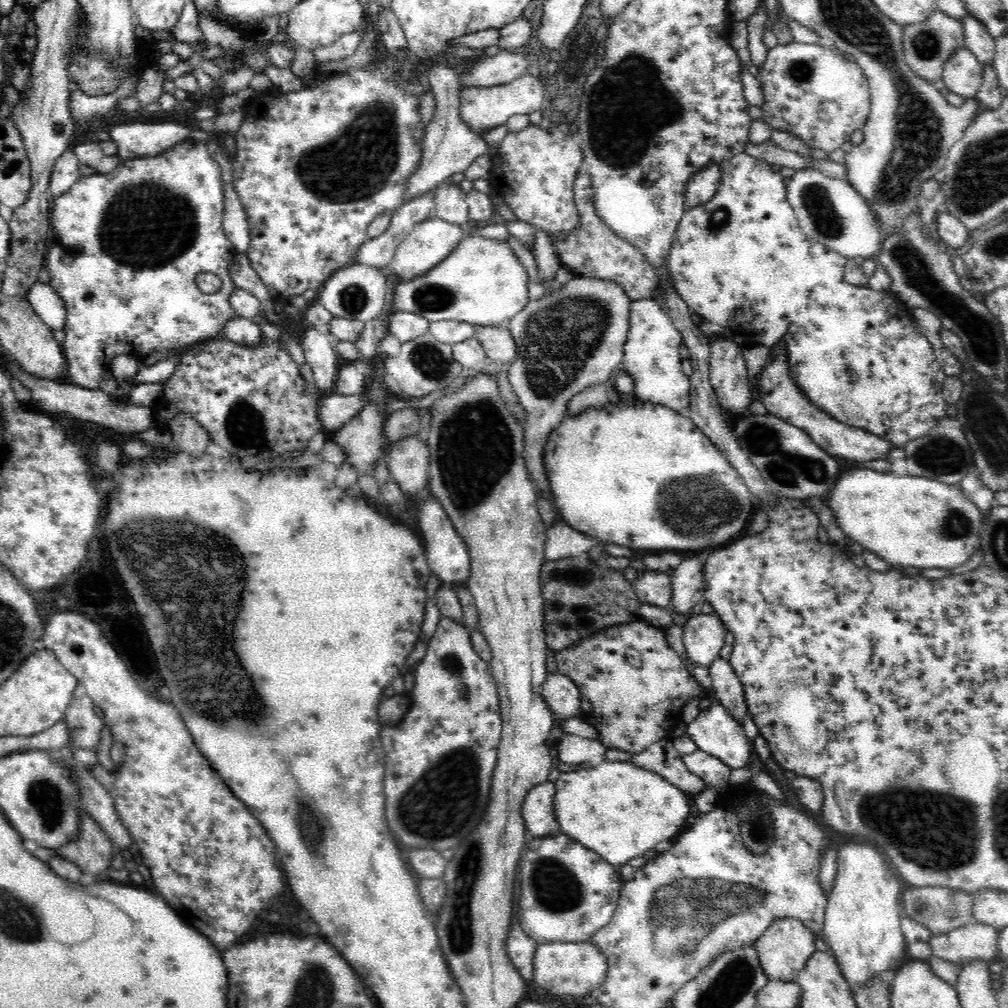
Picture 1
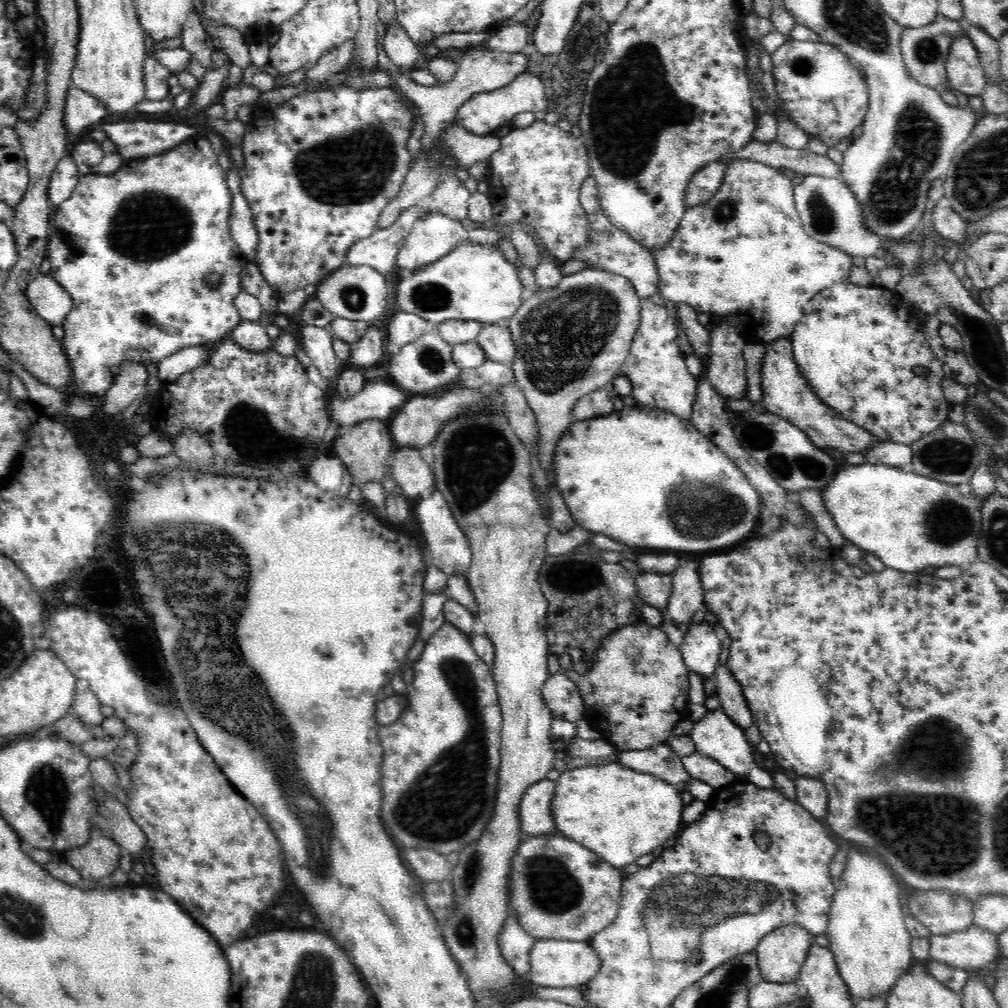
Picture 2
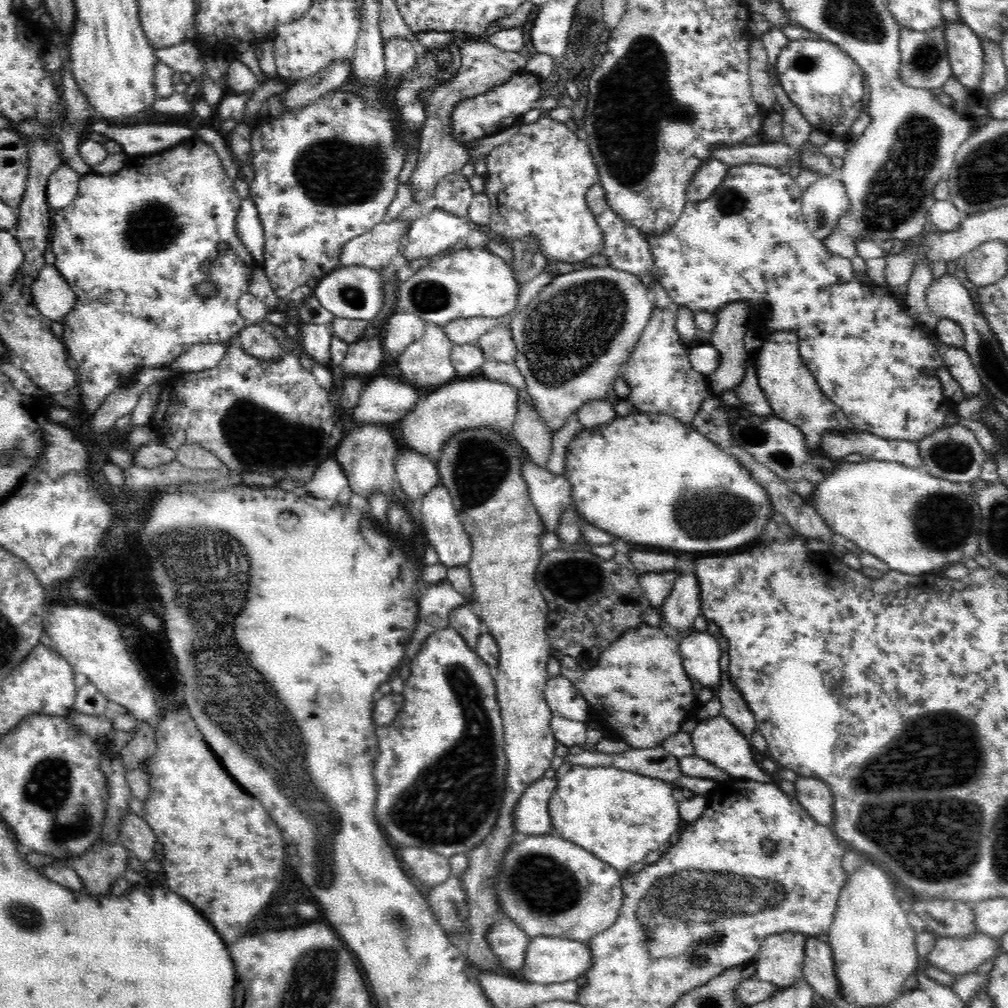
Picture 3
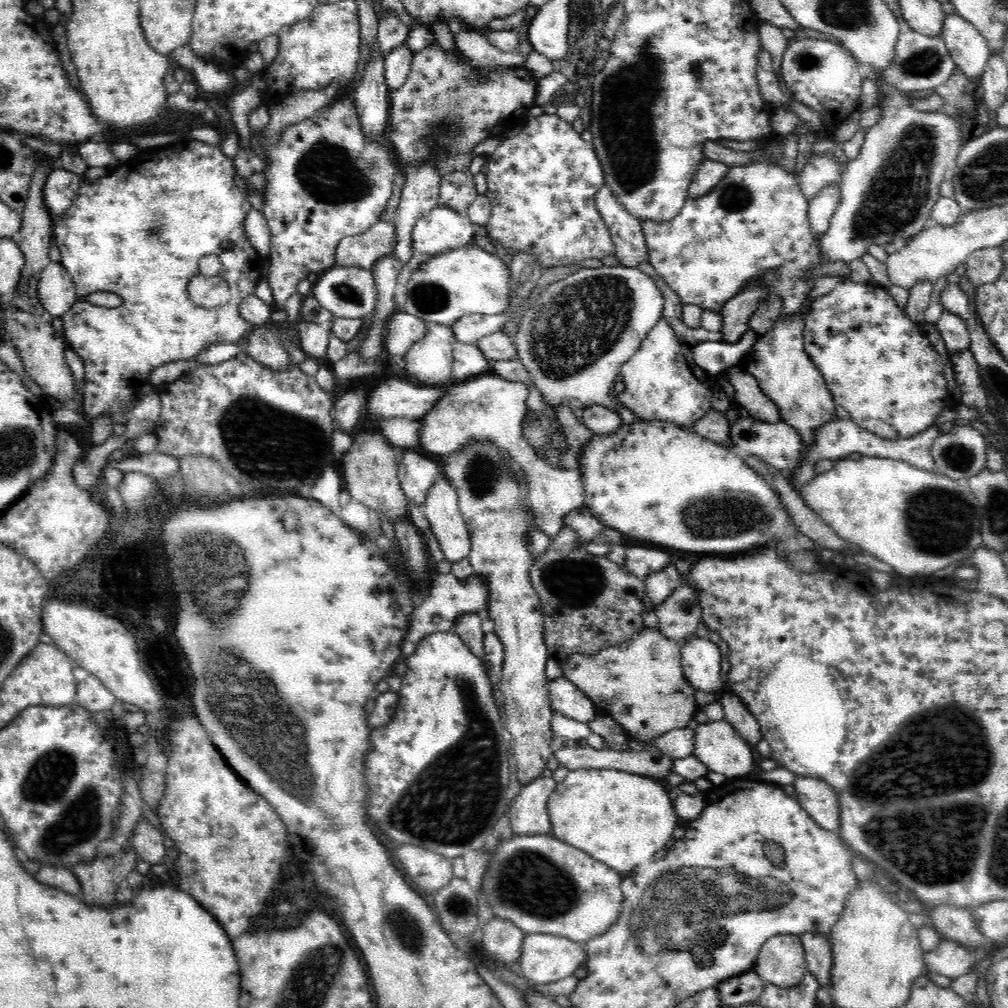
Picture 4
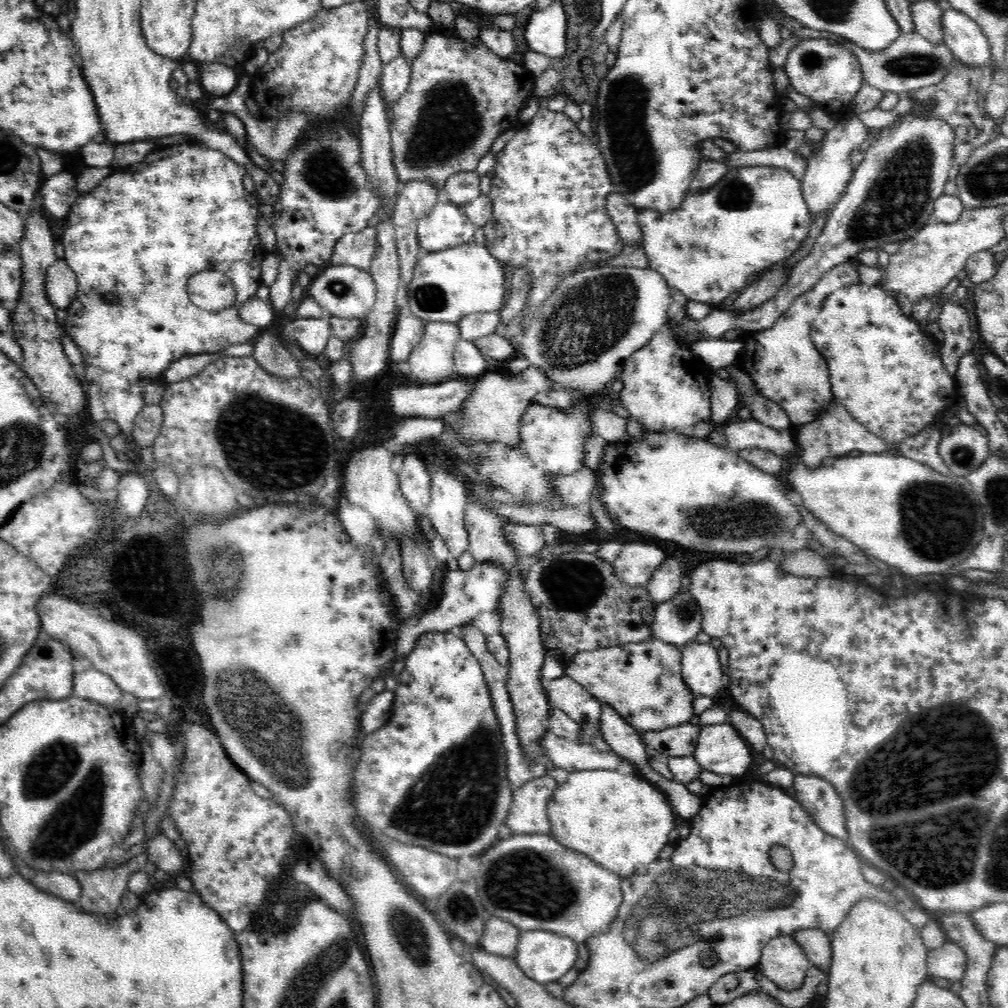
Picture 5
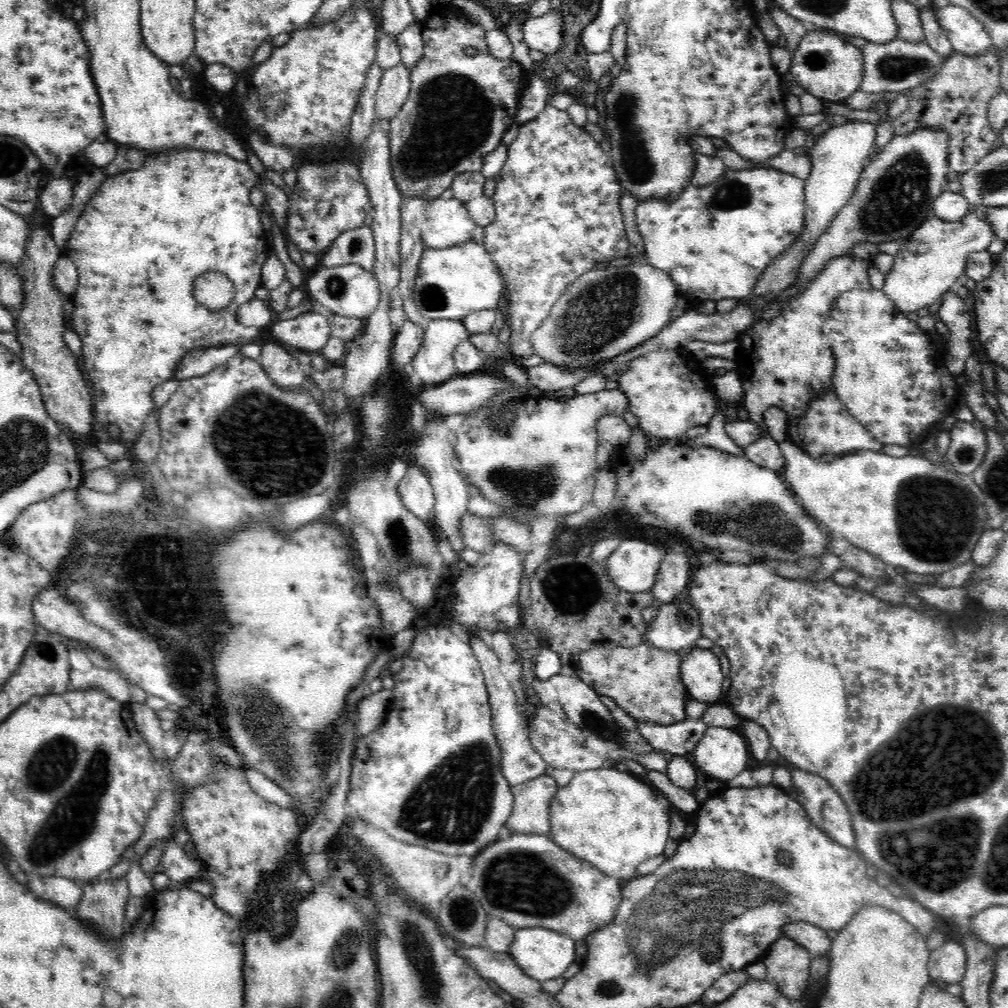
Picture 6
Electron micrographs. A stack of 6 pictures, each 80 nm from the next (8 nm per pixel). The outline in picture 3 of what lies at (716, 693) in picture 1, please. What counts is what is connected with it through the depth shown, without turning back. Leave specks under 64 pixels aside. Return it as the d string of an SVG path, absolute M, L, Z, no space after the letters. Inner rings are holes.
M729 673L720 674L719 694L722 714L747 738L751 739L756 732L755 716L744 701L742 694L730 682Z

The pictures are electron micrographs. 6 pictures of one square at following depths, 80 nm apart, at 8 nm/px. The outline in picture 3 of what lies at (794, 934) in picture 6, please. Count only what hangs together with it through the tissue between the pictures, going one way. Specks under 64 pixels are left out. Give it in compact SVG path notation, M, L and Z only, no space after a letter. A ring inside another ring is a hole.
M807 936L805 942L805 957L804 966L802 970L802 976L812 985L812 989L814 989L814 994L816 996L816 1000L822 1002L823 1000L830 1000L834 1002L835 1005L842 1005L843 1007L847 1007L847 1005L843 1005L841 994L839 993L839 982L837 981L835 962L833 957L832 949L830 945L826 943L826 939L820 940L820 936Z

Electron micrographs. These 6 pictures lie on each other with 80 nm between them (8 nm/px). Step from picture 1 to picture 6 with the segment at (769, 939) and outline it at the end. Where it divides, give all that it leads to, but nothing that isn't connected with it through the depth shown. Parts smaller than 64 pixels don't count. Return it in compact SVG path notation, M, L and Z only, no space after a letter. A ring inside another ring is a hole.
M780 936L760 959L766 967L767 978L784 996L800 1000L810 985L811 954L795 940Z

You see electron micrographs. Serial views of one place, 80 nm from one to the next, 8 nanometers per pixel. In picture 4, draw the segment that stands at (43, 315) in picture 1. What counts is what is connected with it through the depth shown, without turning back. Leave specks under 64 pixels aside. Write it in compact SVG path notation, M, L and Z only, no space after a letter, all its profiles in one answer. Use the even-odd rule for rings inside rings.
M51 262L42 270L38 282L38 297L44 309L58 322L60 316L75 303L75 286L60 262Z

